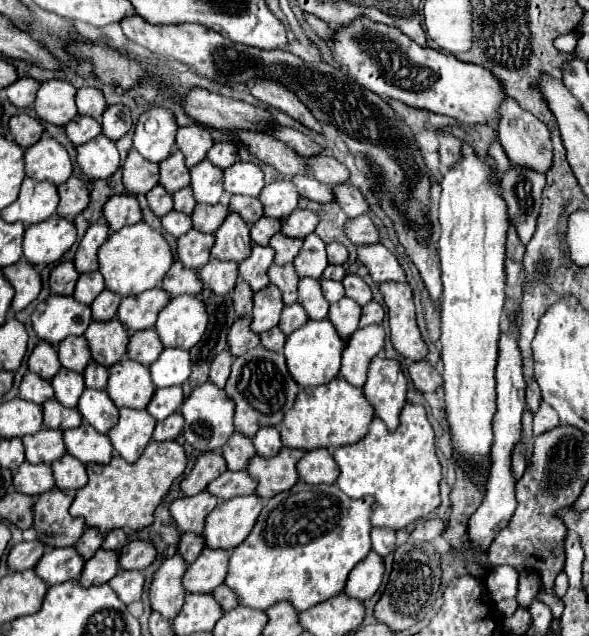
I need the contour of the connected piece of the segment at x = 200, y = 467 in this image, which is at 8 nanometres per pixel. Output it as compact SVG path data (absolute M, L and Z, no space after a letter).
M220 450L206 452L196 460L190 474L184 476L184 480L180 482L180 490L184 492L184 496L194 496L194 494L202 492L222 472L226 472L226 462L224 462Z

